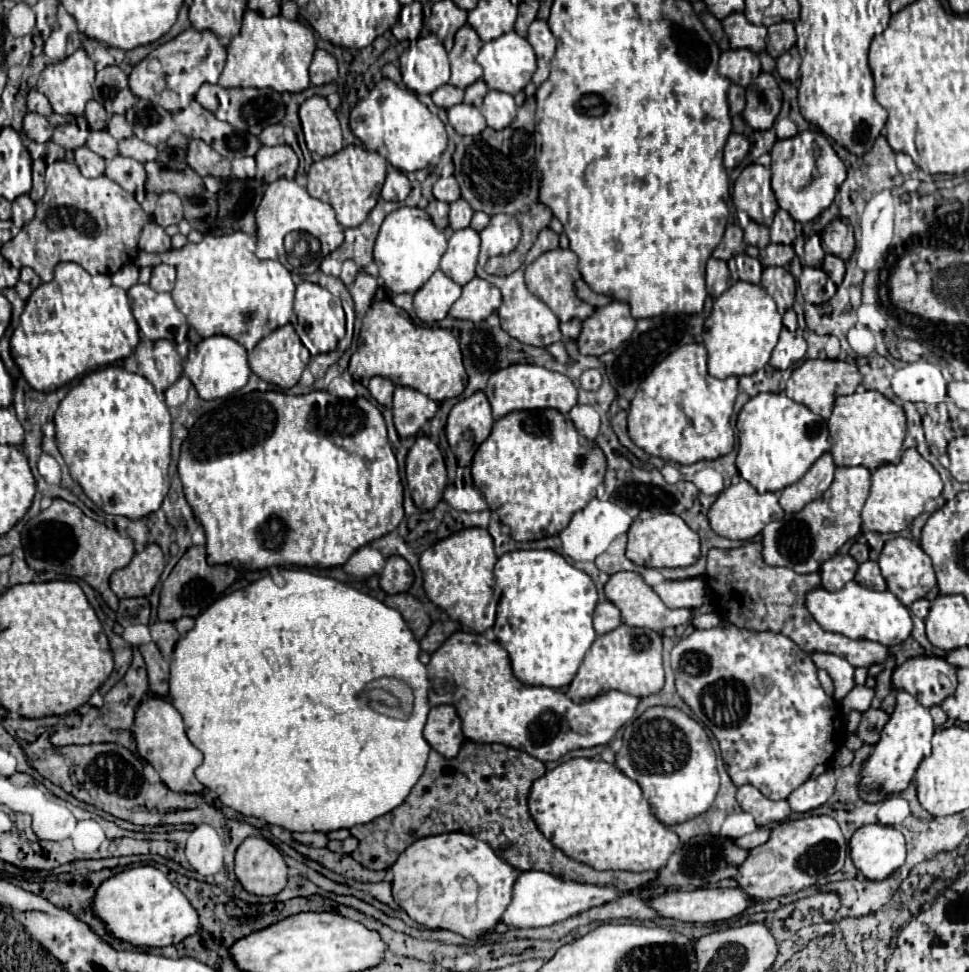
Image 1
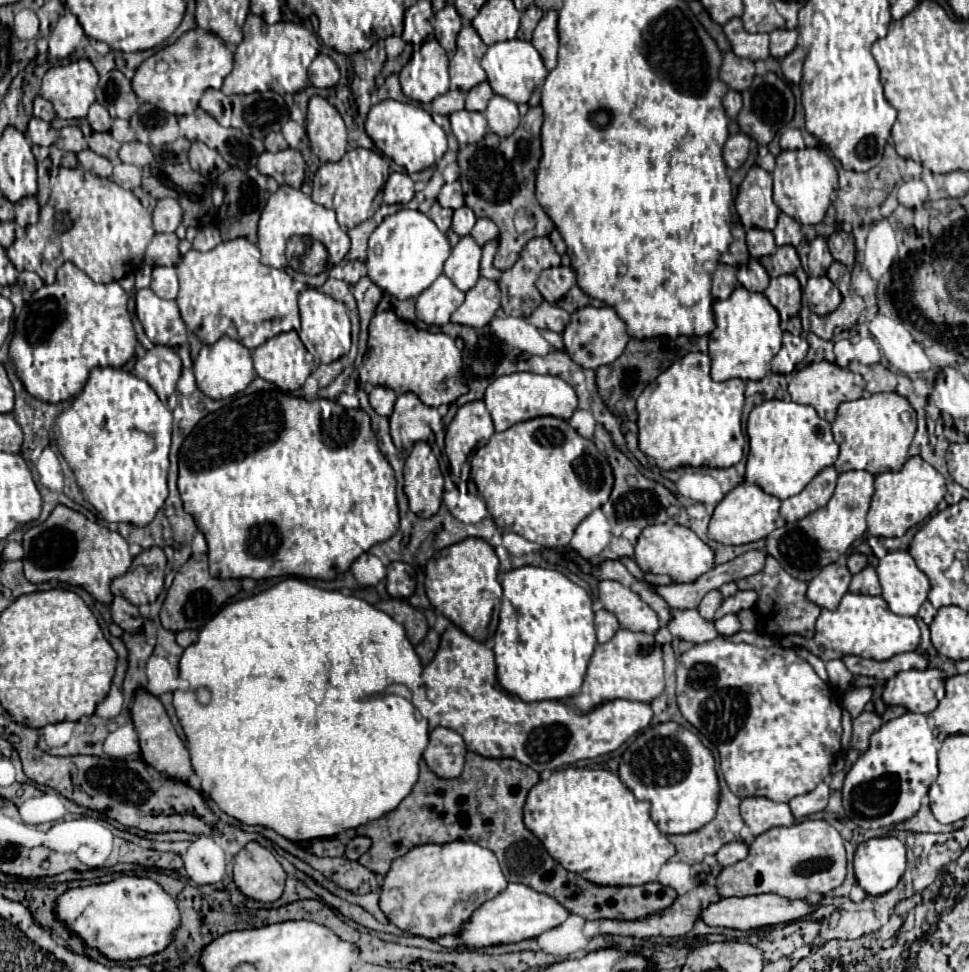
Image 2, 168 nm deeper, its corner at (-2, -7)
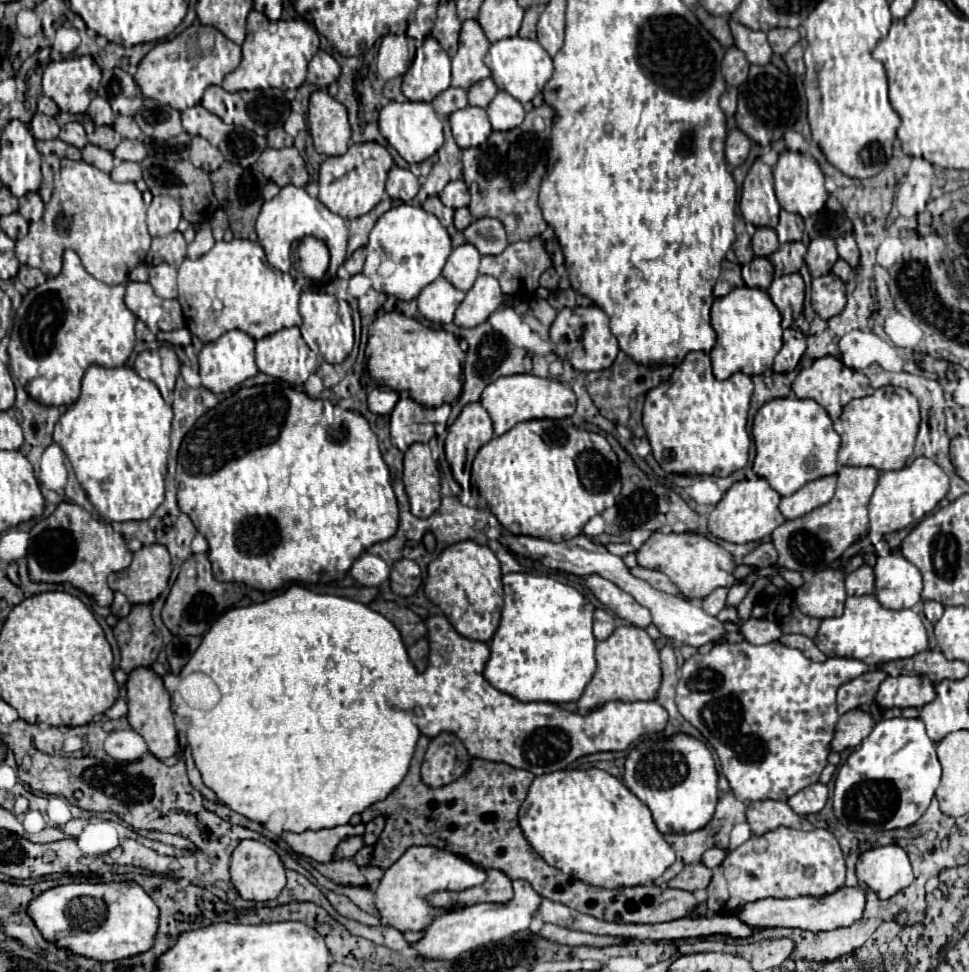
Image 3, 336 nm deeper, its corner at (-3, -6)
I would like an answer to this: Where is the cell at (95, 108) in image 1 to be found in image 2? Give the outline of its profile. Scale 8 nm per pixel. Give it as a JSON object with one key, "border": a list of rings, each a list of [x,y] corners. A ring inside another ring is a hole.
{"border":[[[99,102],[91,104],[87,120],[89,120],[89,124],[91,124],[91,128],[93,128],[95,132],[109,132],[109,128],[111,128],[111,124],[113,124],[113,118],[109,116],[109,112],[107,112]]]}

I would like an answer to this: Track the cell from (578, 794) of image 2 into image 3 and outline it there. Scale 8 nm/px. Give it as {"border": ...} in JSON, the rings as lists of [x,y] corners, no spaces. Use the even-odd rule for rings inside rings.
{"border":[[[566,769],[536,777],[520,807],[520,829],[548,865],[604,889],[654,883],[674,863],[674,851],[658,831],[650,809],[622,781],[602,769]]]}

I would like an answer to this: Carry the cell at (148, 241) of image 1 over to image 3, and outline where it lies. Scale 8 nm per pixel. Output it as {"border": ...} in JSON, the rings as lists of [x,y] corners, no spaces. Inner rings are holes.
{"border":[[[174,231],[166,237],[154,237],[152,247],[148,253],[148,265],[158,265],[158,263],[168,263],[172,267],[178,267],[182,259],[186,257],[186,241],[182,233]]]}

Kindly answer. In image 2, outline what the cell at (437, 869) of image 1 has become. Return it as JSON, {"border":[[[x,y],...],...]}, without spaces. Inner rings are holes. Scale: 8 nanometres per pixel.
{"border":[[[475,842],[425,844],[415,846],[405,856],[393,860],[381,886],[379,908],[387,920],[401,930],[413,936],[437,938],[457,934],[473,910],[489,898],[495,898],[505,886],[507,882],[503,880],[503,872],[491,850],[481,848]]]}

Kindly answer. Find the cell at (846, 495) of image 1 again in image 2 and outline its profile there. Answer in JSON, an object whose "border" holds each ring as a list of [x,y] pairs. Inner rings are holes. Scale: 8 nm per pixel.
{"border":[[[851,470],[839,474],[837,488],[829,504],[811,512],[803,520],[773,530],[767,536],[767,546],[765,546],[767,554],[773,556],[783,566],[783,570],[787,570],[793,578],[805,582],[813,580],[825,566],[837,562],[839,556],[843,556],[847,548],[865,534],[867,530],[865,516],[871,504],[871,496],[873,496],[873,474],[865,470]]]}

